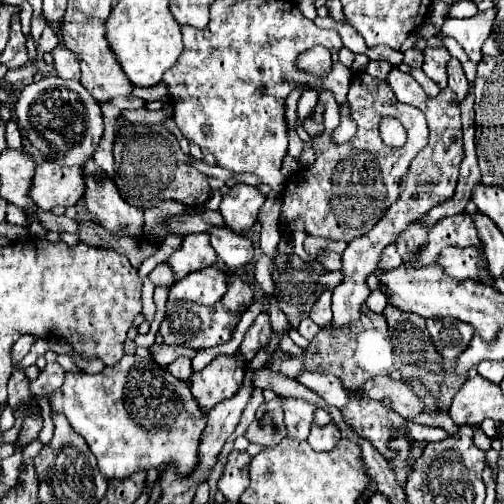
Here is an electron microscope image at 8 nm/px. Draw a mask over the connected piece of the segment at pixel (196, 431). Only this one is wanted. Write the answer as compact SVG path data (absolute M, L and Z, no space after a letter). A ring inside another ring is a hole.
M125 354L117 364L103 368L99 374L67 372L63 386L49 396L49 402L51 408L65 414L73 430L85 438L105 478L127 478L141 468L159 468L163 462L175 462L181 474L195 470L199 436L205 430L207 414L195 404L185 382L155 364L147 366L147 362L137 362L135 356Z

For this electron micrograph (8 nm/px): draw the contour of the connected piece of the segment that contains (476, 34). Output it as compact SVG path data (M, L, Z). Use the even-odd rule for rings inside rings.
M495 6L491 10L485 12L477 12L471 18L445 18L443 22L443 34L455 38L463 50L467 52L467 56L479 64L483 54L481 54L481 46L483 42L489 38L491 28L493 28L493 18L495 18Z

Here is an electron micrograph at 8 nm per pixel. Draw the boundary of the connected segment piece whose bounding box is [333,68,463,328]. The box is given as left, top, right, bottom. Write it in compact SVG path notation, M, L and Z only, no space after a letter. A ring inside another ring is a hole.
M393 68L387 74L387 84L393 88L395 98L399 102L411 104L419 108L429 124L429 144L413 158L409 172L403 176L401 182L401 196L399 200L385 212L385 216L375 224L373 230L367 234L355 238L349 242L347 250L341 256L341 272L343 272L343 282L333 290L333 326L343 328L355 320L359 320L361 312L359 308L365 304L367 296L371 294L367 286L367 276L377 268L377 262L381 258L381 252L385 246L395 244L399 234L407 230L409 224L419 220L427 210L433 206L449 200L455 192L457 178L459 178L459 164L463 160L463 138L461 138L461 118L459 118L459 106L455 104L455 94L451 90L441 90L435 98L429 98L423 88L415 82L411 74L403 74L399 68ZM411 176L417 180L417 184L411 184Z

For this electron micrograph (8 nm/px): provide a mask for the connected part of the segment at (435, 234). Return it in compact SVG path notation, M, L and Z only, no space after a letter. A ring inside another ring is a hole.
M463 212L451 218L443 218L437 226L433 226L429 230L429 242L419 252L419 262L415 262L415 266L435 264L435 258L443 246L481 246L475 222L469 214Z

